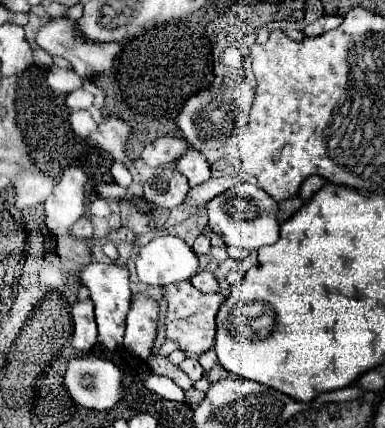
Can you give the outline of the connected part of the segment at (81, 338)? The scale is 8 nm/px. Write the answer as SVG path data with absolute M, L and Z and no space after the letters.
M82 300L72 306L72 320L74 320L74 334L72 346L78 352L88 352L96 344L96 320L94 320L94 304L92 300Z

